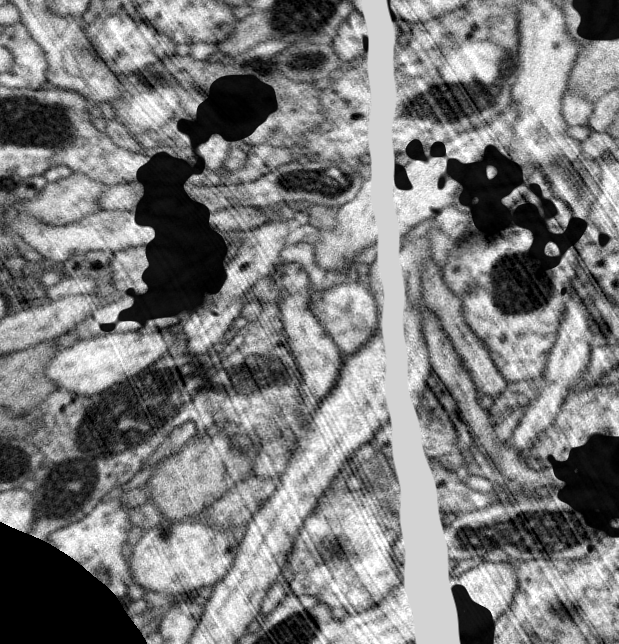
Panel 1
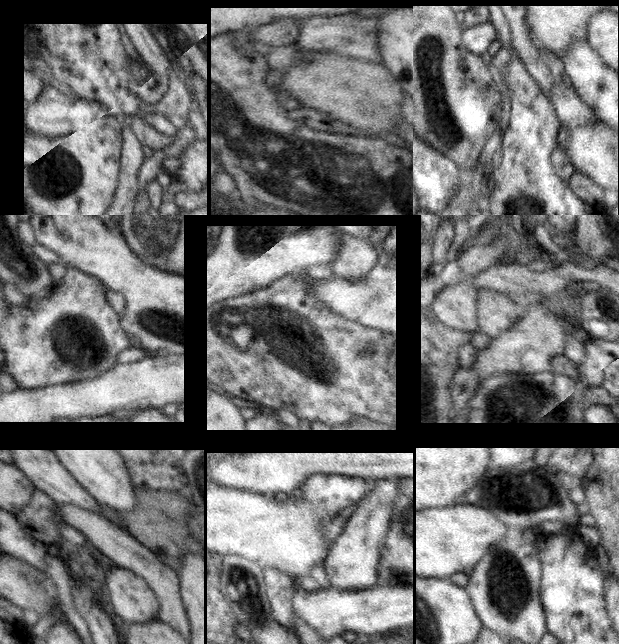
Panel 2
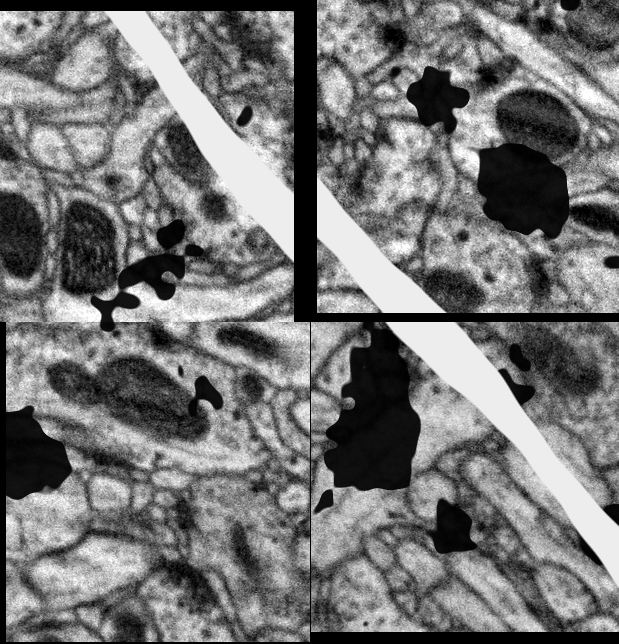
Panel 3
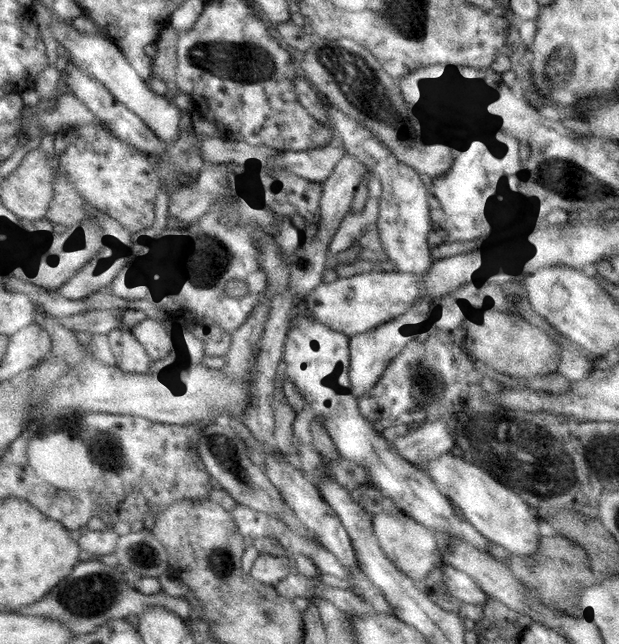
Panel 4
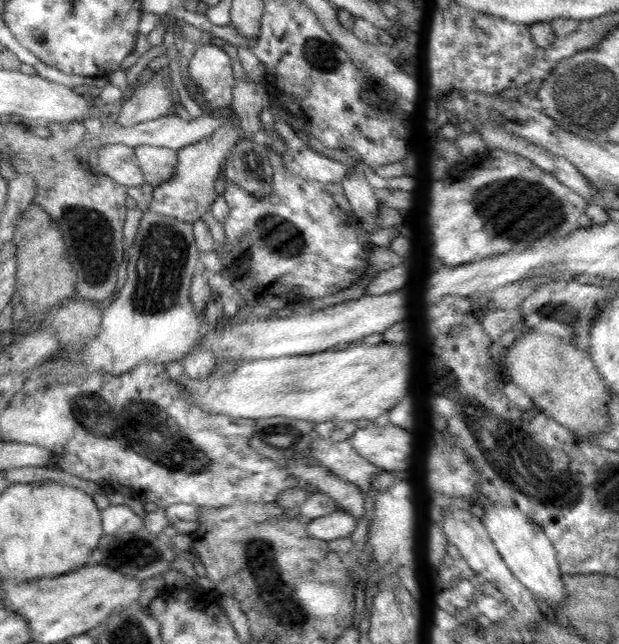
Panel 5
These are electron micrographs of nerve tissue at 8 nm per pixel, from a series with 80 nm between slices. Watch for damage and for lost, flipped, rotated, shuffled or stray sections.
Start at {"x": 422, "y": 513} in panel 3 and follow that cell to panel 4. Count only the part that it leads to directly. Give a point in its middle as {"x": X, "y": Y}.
{"x": 413, "y": 548}

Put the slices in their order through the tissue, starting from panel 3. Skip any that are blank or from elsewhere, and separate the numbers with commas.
3, 5, 2, 1, 4

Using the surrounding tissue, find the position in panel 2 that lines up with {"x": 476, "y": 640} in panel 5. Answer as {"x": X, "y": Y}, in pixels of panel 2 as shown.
{"x": 68, "y": 569}

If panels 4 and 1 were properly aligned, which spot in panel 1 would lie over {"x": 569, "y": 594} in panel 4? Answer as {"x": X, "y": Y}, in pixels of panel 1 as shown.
{"x": 0, "y": 370}

